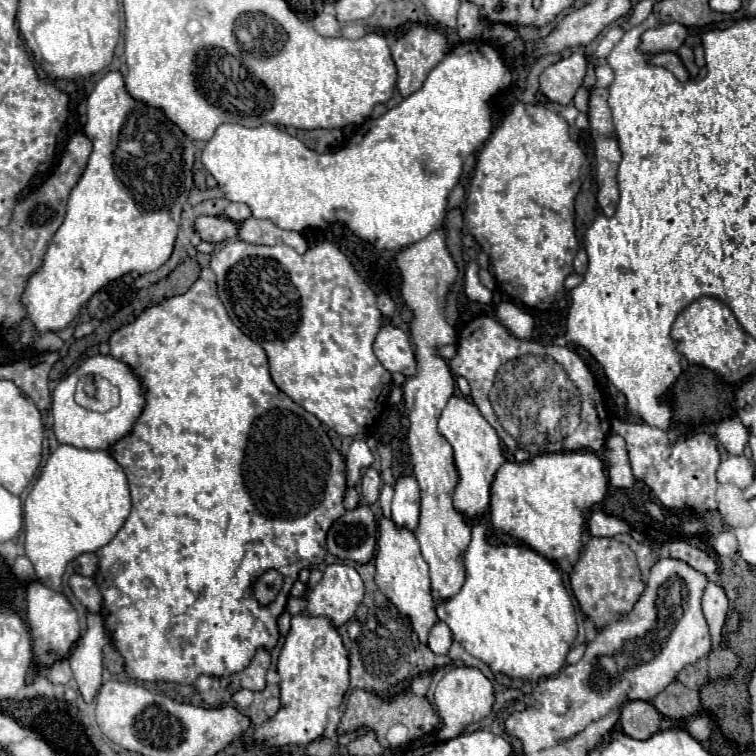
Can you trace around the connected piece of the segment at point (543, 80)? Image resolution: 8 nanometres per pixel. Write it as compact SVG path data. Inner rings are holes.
M572 52L568 58L558 60L540 74L540 90L548 100L558 104L570 104L586 74L586 56Z

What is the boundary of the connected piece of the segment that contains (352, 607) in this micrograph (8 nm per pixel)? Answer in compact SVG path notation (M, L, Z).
M334 562L334 564L326 566L320 584L316 584L312 588L312 594L308 596L308 600L290 596L288 604L286 604L286 610L290 614L302 612L302 614L312 614L312 616L328 616L328 618L334 620L334 626L342 626L344 622L348 622L354 616L362 598L364 598L364 582L362 582L360 574L356 572L356 568L352 568L348 564Z

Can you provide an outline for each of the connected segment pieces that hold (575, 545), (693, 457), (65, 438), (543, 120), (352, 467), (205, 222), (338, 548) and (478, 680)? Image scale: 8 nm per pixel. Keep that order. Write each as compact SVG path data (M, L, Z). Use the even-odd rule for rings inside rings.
M556 452L534 456L528 462L504 462L490 488L490 522L494 528L518 538L523 545L532 546L532 550L544 554L548 560L560 562L562 558L568 558L574 564L580 556L586 516L594 504L602 502L606 490L606 464L594 452Z
M612 420L612 434L626 440L626 450L632 466L632 474L644 480L664 508L694 508L694 510L716 510L716 468L720 464L718 440L708 434L694 434L671 443L668 433L644 423Z
M96 354L86 358L74 372L64 376L58 386L52 392L52 416L54 416L54 434L60 444L70 444L82 450L108 450L112 442L118 442L132 430L136 424L136 418L140 418L140 410L144 410L144 394L140 394L140 378L124 366L118 358L112 358L110 354ZM84 374L114 374L114 384L120 388L120 404L118 408L112 408L106 414L98 414L92 410L86 410L74 402L74 392L76 392L76 382Z
M516 102L478 152L478 162L466 192L464 224L482 250L490 256L500 288L518 304L546 310L564 294L564 278L574 272L572 260L578 252L574 234L574 198L582 180L590 176L590 162L580 144L570 136L568 122L542 104Z
M354 440L348 454L346 454L346 466L348 466L348 476L346 476L346 484L348 486L356 486L360 482L360 472L362 468L368 468L373 464L373 453L368 450L364 440Z
M198 216L194 228L202 240L212 244L220 244L226 238L236 236L236 224L224 216Z
M368 506L342 514L328 530L326 550L340 560L368 562L376 548L376 520Z
M460 666L460 668L450 670L440 680L440 684L436 686L436 692L434 692L434 700L436 700L438 714L440 714L442 722L444 722L444 726L438 730L436 738L438 740L452 740L468 724L482 720L490 712L490 708L494 704L494 688L492 688L492 682L480 670L468 668L468 666Z

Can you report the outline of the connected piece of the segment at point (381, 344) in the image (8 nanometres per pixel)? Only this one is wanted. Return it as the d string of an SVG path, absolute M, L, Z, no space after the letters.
M384 320L380 332L376 334L374 354L388 372L402 372L404 376L416 374L416 360L410 338L390 320Z

